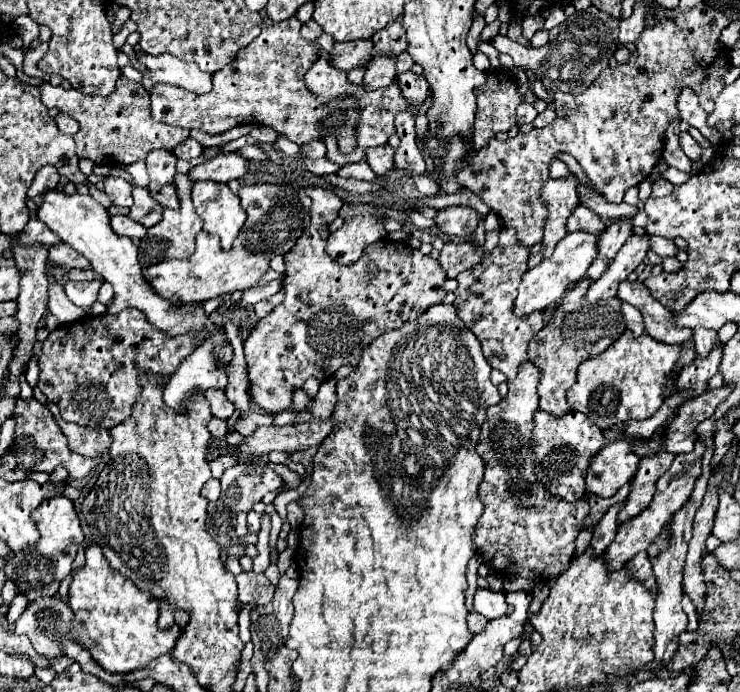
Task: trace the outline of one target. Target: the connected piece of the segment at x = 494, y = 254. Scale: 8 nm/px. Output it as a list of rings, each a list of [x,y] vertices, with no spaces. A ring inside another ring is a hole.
[[[503,228],[499,232],[499,244],[483,256],[479,266],[473,266],[461,276],[457,276],[459,288],[455,290],[455,304],[461,320],[467,328],[479,338],[485,358],[489,360],[491,368],[501,370],[509,382],[515,380],[517,368],[521,362],[527,360],[527,344],[529,340],[543,328],[543,315],[540,311],[534,312],[525,318],[517,318],[513,314],[513,304],[517,298],[517,288],[527,272],[531,248],[525,248],[513,228]]]

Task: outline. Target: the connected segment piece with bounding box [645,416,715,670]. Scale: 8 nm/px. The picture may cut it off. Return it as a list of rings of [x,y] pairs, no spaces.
[[[715,416],[703,420],[699,426],[697,426],[697,436],[705,440],[707,444],[707,450],[703,454],[703,474],[701,478],[697,480],[695,484],[695,490],[693,494],[689,496],[689,500],[683,504],[683,508],[679,512],[675,512],[675,516],[671,518],[671,530],[673,530],[673,538],[671,538],[671,546],[659,554],[659,558],[653,560],[653,574],[657,578],[657,584],[659,584],[659,592],[657,592],[657,602],[655,602],[655,612],[653,612],[653,618],[655,618],[655,646],[653,646],[653,652],[655,652],[655,660],[651,664],[647,664],[645,668],[651,670],[653,666],[657,664],[667,664],[675,650],[677,650],[677,644],[679,644],[679,636],[685,628],[687,628],[687,616],[681,608],[681,598],[683,598],[683,586],[681,586],[681,578],[683,578],[683,564],[685,564],[685,554],[687,554],[687,544],[691,540],[691,524],[693,524],[693,516],[695,512],[701,508],[701,500],[705,496],[705,488],[707,488],[707,480],[711,476],[711,458],[713,458],[713,428],[715,428]]]

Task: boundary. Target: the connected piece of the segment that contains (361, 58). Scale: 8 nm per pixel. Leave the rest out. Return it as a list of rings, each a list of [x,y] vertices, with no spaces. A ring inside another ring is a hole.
[[[351,40],[351,42],[335,42],[331,56],[331,66],[349,72],[353,68],[359,68],[359,64],[365,64],[371,54],[371,40]]]

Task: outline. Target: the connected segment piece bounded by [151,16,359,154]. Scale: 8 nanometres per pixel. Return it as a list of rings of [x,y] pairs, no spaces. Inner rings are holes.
[[[295,16],[279,24],[265,18],[257,40],[253,40],[249,48],[241,50],[233,58],[233,64],[227,64],[221,72],[213,74],[213,90],[209,94],[199,96],[175,86],[151,88],[153,120],[189,130],[197,128],[209,134],[221,134],[241,124],[269,126],[301,146],[311,140],[321,140],[325,136],[325,122],[329,122],[329,116],[339,112],[341,126],[335,130],[335,136],[339,140],[340,152],[351,154],[355,148],[355,122],[359,120],[357,102],[355,98],[337,98],[323,106],[305,88],[303,76],[317,60],[315,54],[319,46],[301,38],[299,28],[301,22]],[[345,138],[351,138],[351,144]]]

